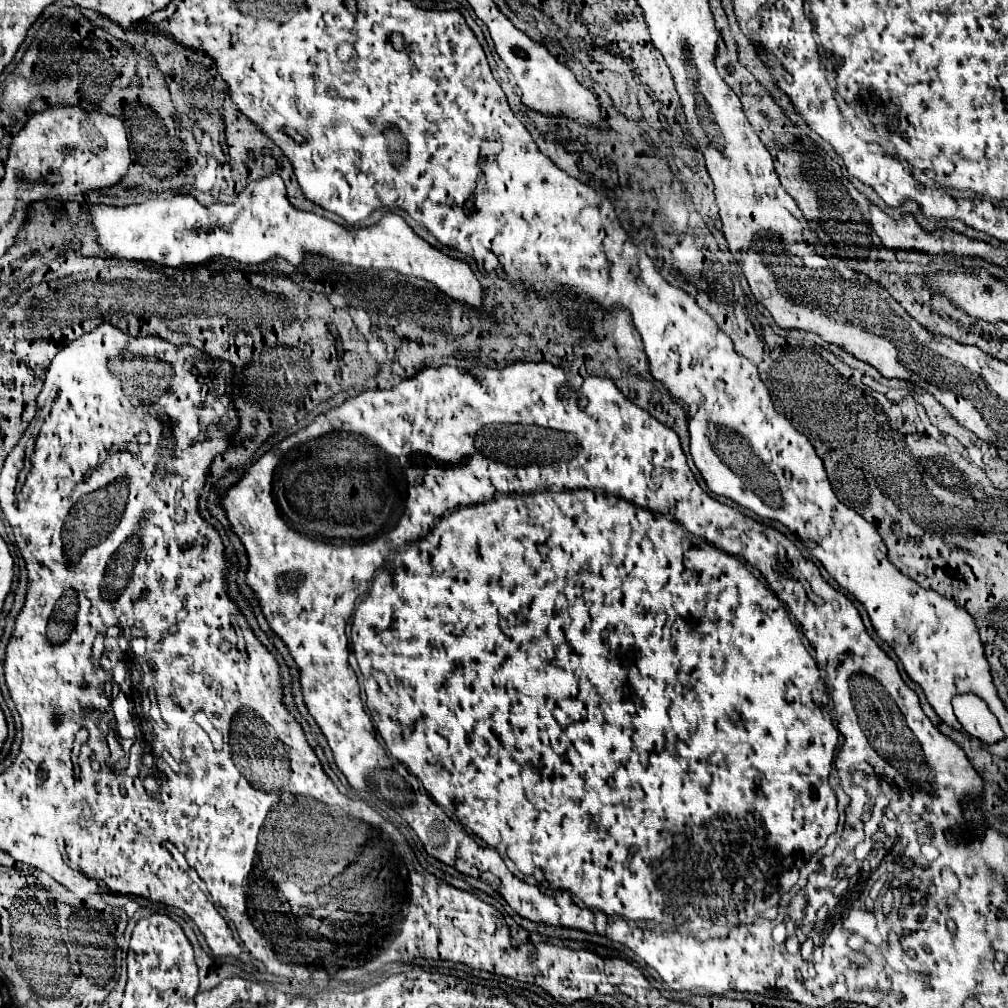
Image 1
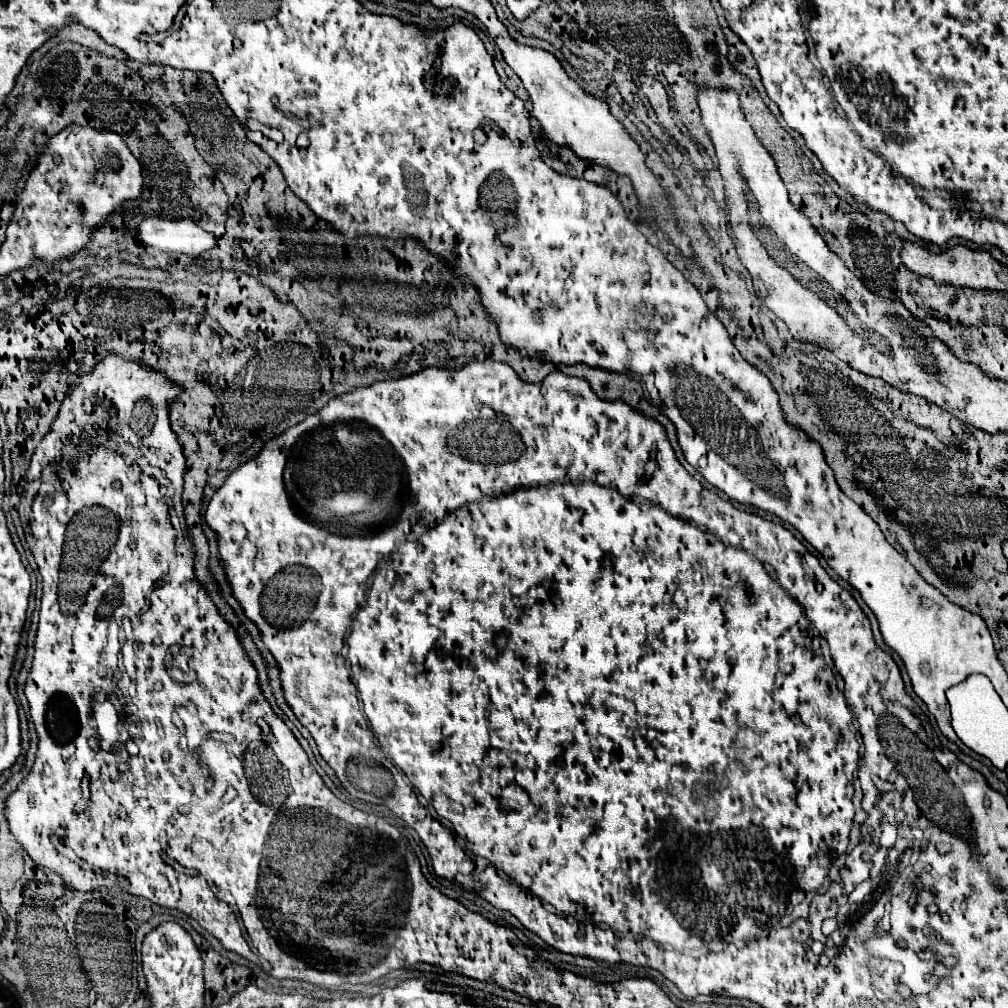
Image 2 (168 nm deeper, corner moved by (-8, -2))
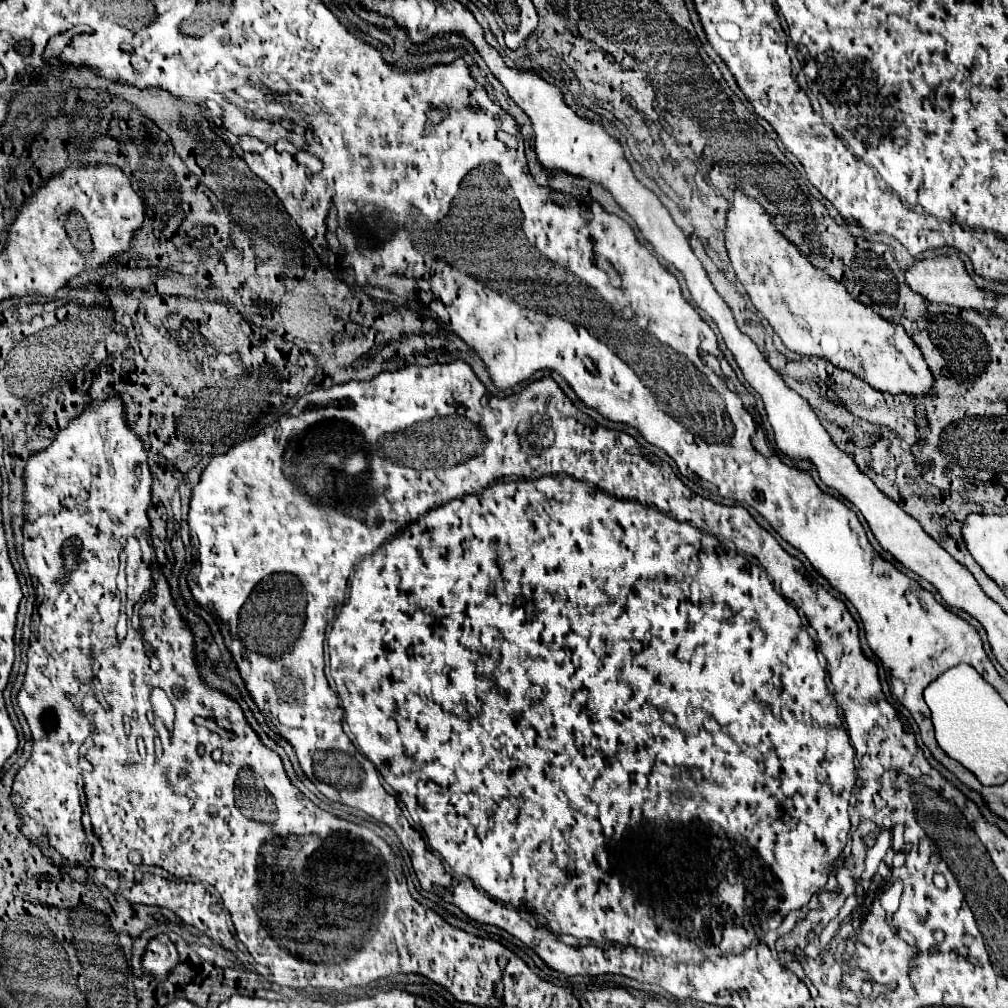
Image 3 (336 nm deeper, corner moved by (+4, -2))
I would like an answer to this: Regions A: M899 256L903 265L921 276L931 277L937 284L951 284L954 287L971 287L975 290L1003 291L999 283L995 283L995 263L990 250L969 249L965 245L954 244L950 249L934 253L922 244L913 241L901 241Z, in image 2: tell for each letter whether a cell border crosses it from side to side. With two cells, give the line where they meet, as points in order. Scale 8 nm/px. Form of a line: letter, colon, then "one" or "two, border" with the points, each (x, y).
A: one

